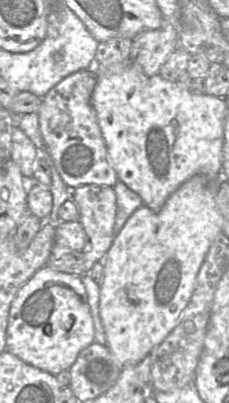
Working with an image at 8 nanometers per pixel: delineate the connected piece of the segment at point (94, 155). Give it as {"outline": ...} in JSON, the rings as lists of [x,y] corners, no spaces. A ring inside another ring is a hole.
{"outline":[[[94,66],[65,77],[42,97],[37,112],[46,149],[61,179],[71,189],[86,184],[114,187],[118,181],[117,173],[108,157],[96,113],[91,105],[96,81]]]}

